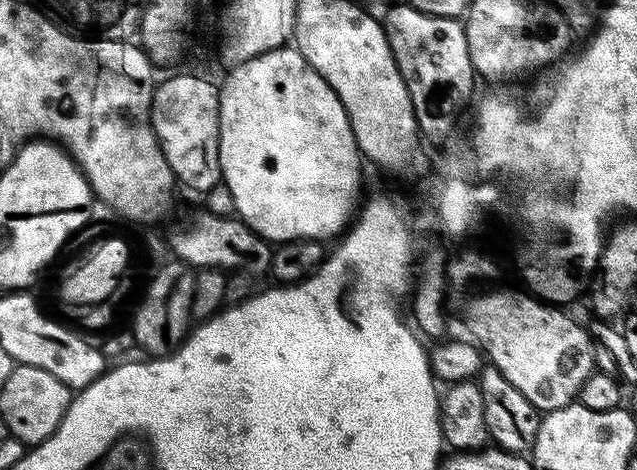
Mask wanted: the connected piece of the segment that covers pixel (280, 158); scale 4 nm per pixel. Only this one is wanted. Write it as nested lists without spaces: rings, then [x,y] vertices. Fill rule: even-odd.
[[[294,47],[270,49],[268,52],[261,53],[260,56],[254,56],[243,69],[246,69],[243,73],[227,75],[226,86],[221,86],[218,95],[218,158],[222,168],[222,181],[228,187],[228,191],[232,191],[235,214],[267,243],[275,243],[274,241],[326,241],[329,237],[337,238],[339,235],[345,234],[348,226],[355,220],[360,209],[360,202],[363,200],[362,165],[364,166],[364,161],[359,154],[358,144],[354,142],[354,132],[340,99]]]

